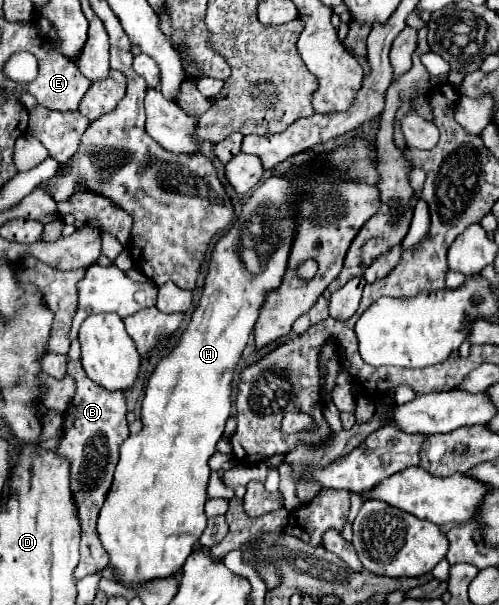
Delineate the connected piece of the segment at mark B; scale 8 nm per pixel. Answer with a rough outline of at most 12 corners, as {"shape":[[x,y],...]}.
{"shape":[[68,361],[64,415],[82,525],[76,579],[108,565],[96,519],[128,439],[124,393]]}

